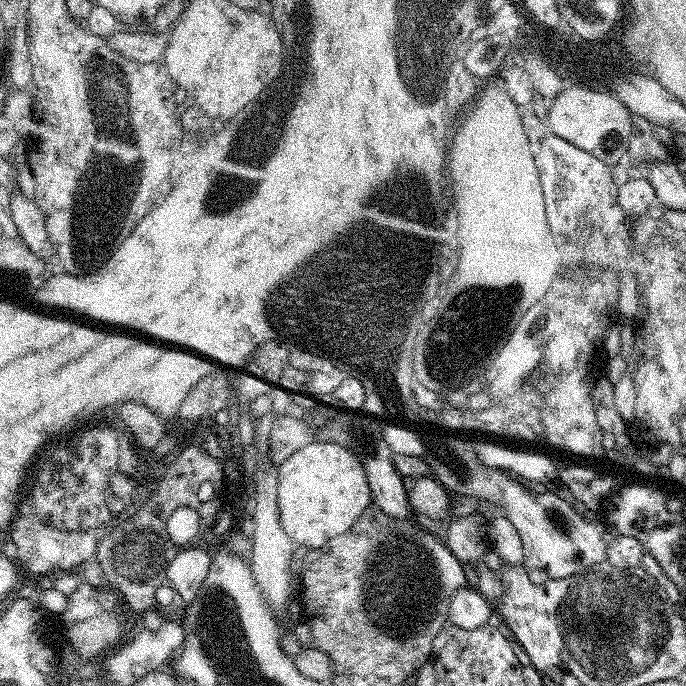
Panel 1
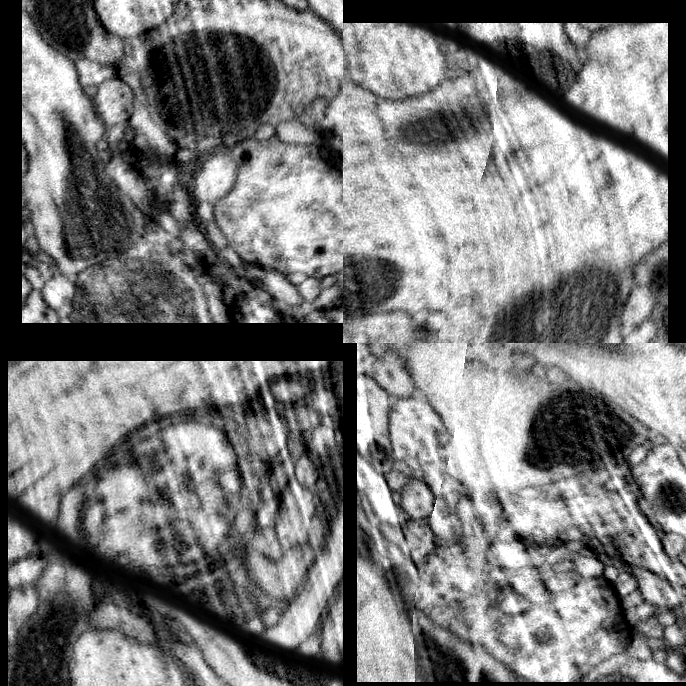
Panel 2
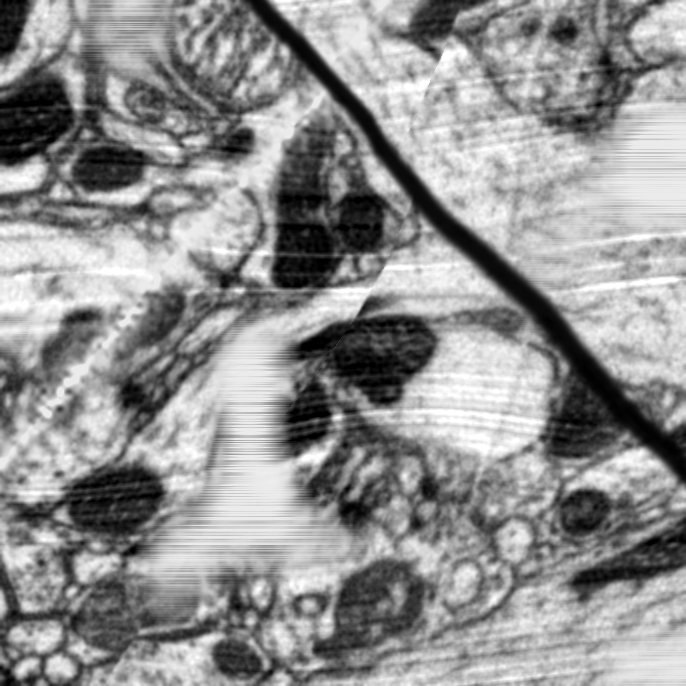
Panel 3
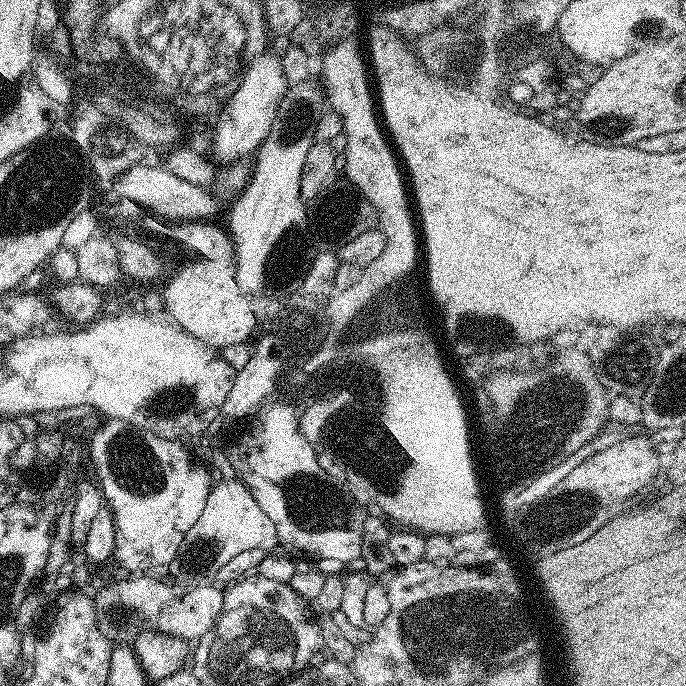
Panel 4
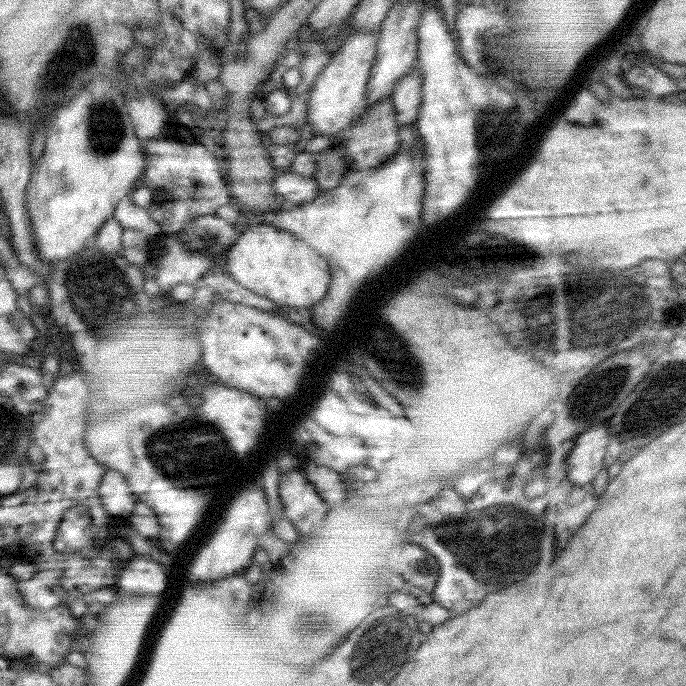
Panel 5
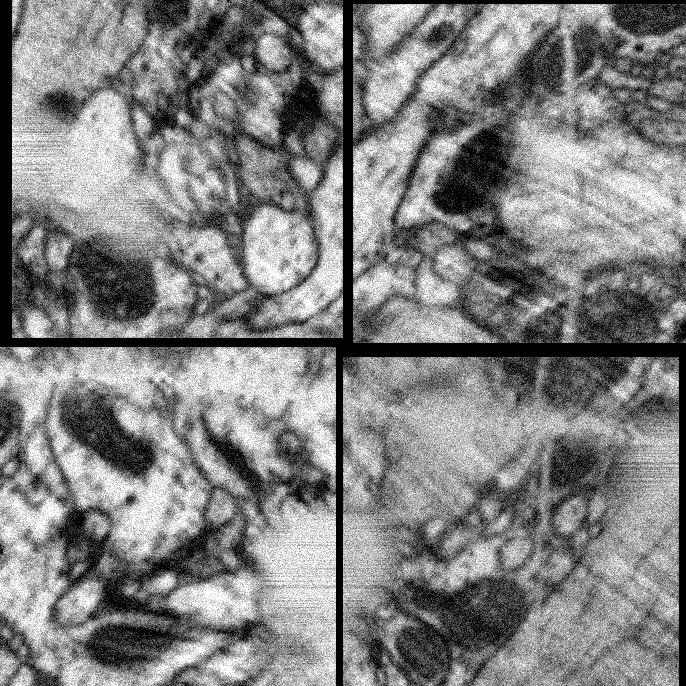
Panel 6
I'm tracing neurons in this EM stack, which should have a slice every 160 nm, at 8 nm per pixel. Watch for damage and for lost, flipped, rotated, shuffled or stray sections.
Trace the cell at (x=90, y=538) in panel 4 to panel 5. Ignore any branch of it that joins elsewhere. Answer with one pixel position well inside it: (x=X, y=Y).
(x=142, y=577)

